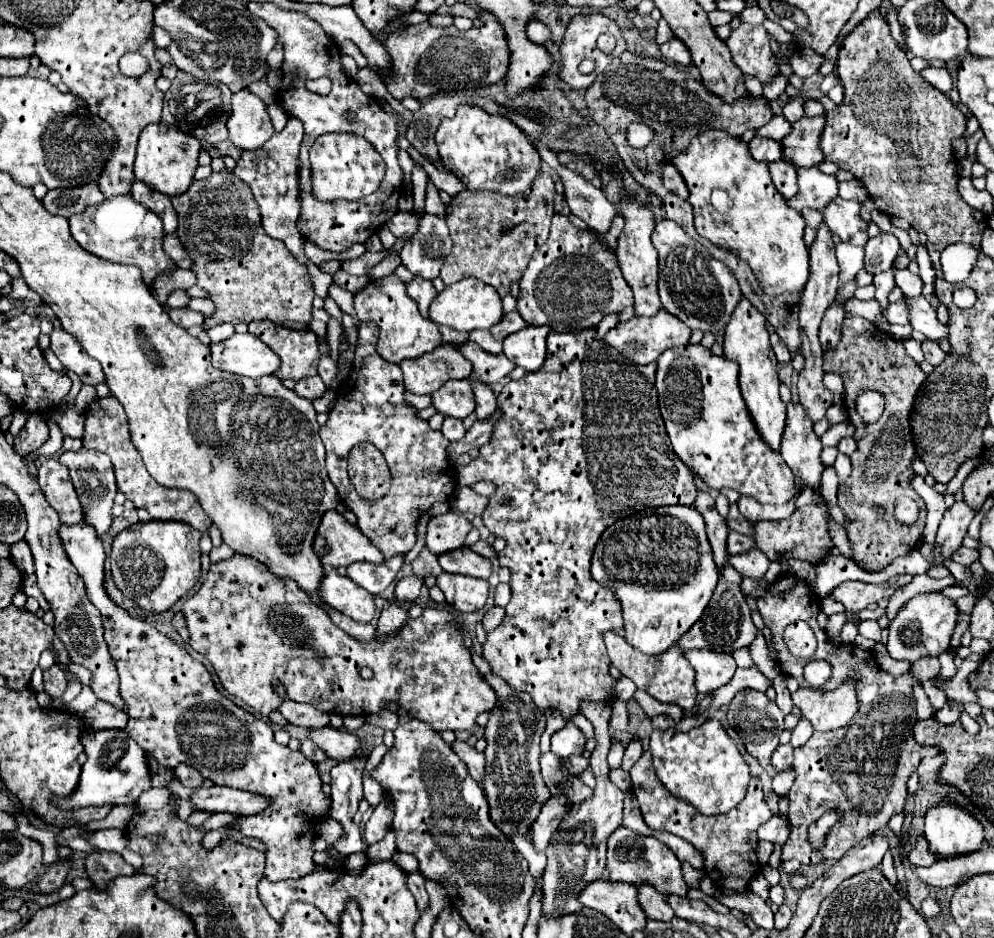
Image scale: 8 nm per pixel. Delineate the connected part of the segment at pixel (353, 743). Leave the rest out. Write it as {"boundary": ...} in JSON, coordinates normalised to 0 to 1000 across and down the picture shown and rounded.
{"boundary":[[[333,774],[327,776],[319,776],[313,778],[311,787],[335,810],[339,812],[347,812],[347,810],[355,810],[357,802],[361,802],[365,797],[363,787],[355,780],[349,778],[339,778]]]}

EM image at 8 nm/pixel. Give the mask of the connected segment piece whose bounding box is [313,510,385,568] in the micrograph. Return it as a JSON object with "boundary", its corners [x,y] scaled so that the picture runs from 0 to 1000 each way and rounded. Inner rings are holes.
{"boundary":[[[337,544],[327,546],[327,554],[323,557],[315,584],[323,593],[323,599],[335,606],[351,603],[355,599],[387,599],[383,586],[379,586],[379,582],[375,582],[375,578],[365,571],[357,559],[347,554]]]}

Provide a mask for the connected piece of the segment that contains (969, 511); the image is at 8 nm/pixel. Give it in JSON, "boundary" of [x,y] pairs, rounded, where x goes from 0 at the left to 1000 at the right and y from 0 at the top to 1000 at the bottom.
{"boundary":[[[961,535],[957,542],[953,542],[941,576],[941,597],[939,597],[941,603],[949,601],[947,591],[957,593],[957,588],[967,582],[967,576],[973,569],[973,561],[979,554],[979,550],[981,544],[971,535]]]}

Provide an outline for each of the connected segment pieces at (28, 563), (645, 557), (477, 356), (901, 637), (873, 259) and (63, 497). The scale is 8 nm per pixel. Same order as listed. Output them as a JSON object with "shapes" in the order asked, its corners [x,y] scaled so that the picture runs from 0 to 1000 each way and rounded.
{"shapes":[[[[19,576],[17,580],[11,582],[11,599],[23,610],[23,612],[33,612],[33,593],[25,576]]],[[[697,539],[653,542],[615,559],[605,569],[599,582],[595,612],[603,623],[615,627],[621,640],[625,642],[629,661],[629,682],[637,691],[653,699],[671,695],[705,659],[723,618],[723,608],[717,599],[717,591],[709,569],[707,550]]],[[[468,365],[468,367],[460,369],[460,373],[476,388],[474,405],[480,405],[480,407],[486,407],[492,412],[502,407],[506,401],[510,401],[518,392],[518,388],[512,386],[508,377],[488,375],[478,365]]],[[[929,631],[919,635],[894,665],[892,695],[900,704],[925,704],[929,699],[945,699],[955,691],[959,672],[965,663],[965,648],[961,640],[953,638],[949,631]]],[[[886,247],[884,252],[874,254],[874,258],[870,260],[870,288],[874,292],[896,288],[902,269],[904,269],[904,256],[898,249]]],[[[45,490],[39,497],[37,512],[47,535],[57,544],[61,559],[65,561],[86,559],[86,548],[81,535],[77,533],[73,514],[69,510],[69,501],[61,493]]]]}

